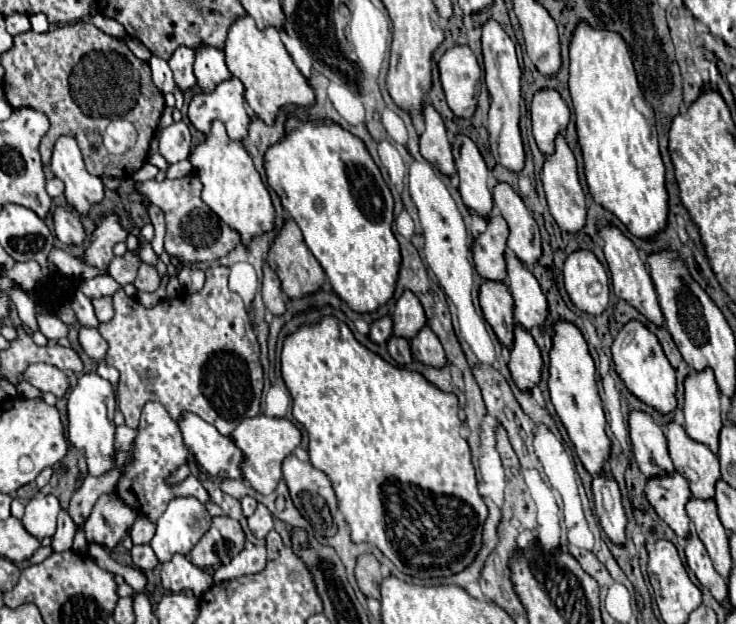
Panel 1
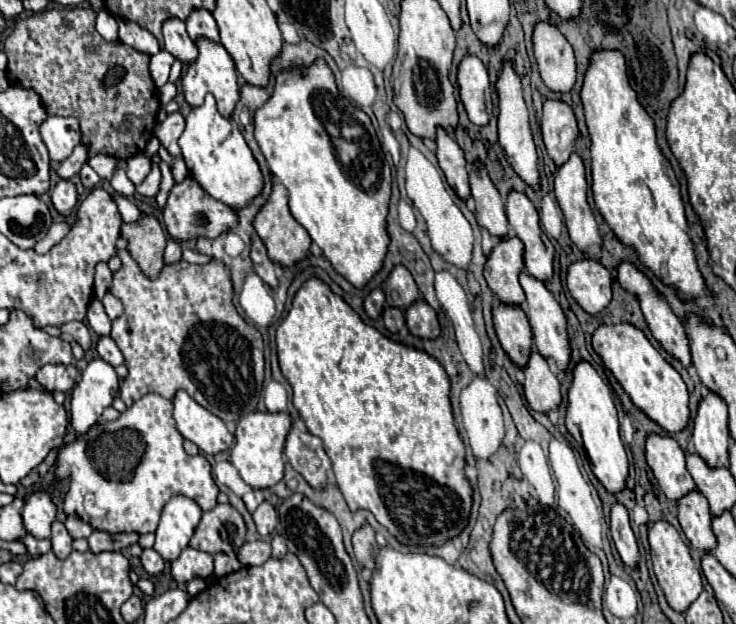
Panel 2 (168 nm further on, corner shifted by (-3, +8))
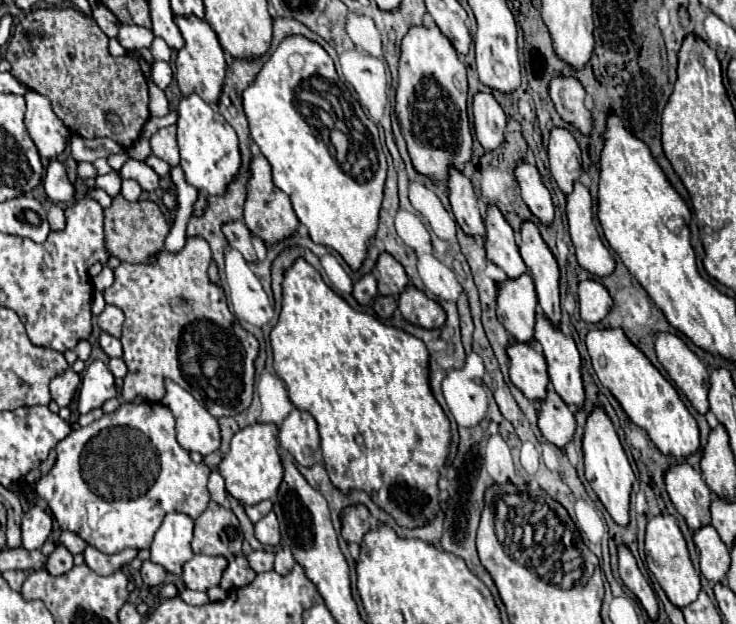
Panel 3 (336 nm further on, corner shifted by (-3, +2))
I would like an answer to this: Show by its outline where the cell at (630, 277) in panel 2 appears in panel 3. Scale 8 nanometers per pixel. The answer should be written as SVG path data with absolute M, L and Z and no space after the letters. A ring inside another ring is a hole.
M657 333L655 339L657 359L675 385L685 393L697 413L705 415L709 411L709 371L699 361L699 357L671 333Z

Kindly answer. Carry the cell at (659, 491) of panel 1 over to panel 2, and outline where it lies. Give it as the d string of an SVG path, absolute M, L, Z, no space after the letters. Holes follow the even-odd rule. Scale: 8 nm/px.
M689 491L675 503L677 503L677 517L685 537L691 541L695 549L711 551L715 547L715 537L713 531L709 529L711 511L703 493Z

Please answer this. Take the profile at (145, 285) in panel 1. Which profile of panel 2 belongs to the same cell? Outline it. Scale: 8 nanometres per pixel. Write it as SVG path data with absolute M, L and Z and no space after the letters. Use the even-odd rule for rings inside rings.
M143 215L137 225L123 223L121 235L129 241L127 249L131 257L137 261L141 271L149 279L157 279L163 269L163 251L165 251L165 235L155 217Z

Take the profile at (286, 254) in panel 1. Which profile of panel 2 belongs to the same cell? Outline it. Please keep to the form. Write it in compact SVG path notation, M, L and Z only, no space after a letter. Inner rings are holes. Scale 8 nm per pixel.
M275 181L273 193L271 193L267 205L265 205L265 207L259 211L259 215L255 217L253 227L255 227L257 235L261 237L261 241L265 243L271 261L275 261L275 263L279 263L279 265L283 265L283 267L295 265L295 263L307 259L309 253L311 253L311 249L309 249L309 247L311 247L311 237L309 237L309 233L293 219L293 215L291 215L291 211L289 211L289 193L287 193L287 189L285 189L279 181Z

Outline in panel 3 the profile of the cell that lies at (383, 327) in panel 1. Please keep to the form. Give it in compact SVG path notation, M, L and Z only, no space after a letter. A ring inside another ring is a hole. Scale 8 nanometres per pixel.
M367 273L361 279L353 281L353 297L357 299L357 303L365 305L367 301L375 299L375 295L377 295L377 281L373 273Z

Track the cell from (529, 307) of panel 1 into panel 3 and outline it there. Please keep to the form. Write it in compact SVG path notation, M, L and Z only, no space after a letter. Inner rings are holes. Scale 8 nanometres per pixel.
M537 315L535 339L539 341L549 365L549 377L555 393L567 403L581 407L585 403L585 389L581 379L581 357L573 337L553 327L545 315Z

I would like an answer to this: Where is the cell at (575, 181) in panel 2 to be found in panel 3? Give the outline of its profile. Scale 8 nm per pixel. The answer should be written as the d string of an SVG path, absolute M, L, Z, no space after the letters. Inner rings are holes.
M575 183L573 193L567 195L567 219L577 263L591 275L611 275L615 269L615 259L603 245L597 227L593 225L593 201L589 189L581 183Z

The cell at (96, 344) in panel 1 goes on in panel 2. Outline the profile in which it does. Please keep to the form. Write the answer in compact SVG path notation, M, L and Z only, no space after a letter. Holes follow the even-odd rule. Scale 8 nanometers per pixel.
M99 337L99 341L97 341L97 353L99 353L99 357L103 361L111 363L113 367L117 367L117 365L123 363L123 355L121 355L119 347L115 345L115 341L111 337Z

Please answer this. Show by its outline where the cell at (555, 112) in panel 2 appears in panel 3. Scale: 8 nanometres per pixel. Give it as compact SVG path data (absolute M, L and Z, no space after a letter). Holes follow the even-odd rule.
M553 129L551 131L551 139L549 139L549 171L557 183L557 187L569 195L573 191L573 183L579 181L581 177L581 149L577 145L577 141L573 139L573 135L567 131L567 129Z

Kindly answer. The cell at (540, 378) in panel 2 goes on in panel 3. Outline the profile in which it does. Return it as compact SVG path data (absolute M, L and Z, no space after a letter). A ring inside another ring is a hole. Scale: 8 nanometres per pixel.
M549 387L549 395L541 401L541 413L539 413L539 429L541 429L541 435L565 449L565 445L569 441L573 441L573 435L575 435L575 417L571 413L569 407L565 407L565 403L561 403L561 399L557 399L557 393Z

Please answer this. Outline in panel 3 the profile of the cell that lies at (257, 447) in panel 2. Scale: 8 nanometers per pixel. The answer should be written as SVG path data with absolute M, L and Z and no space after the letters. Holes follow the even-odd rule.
M255 423L235 433L229 453L221 459L217 471L225 479L227 493L243 505L257 505L271 499L283 479L283 465L277 451L277 427L273 423Z

